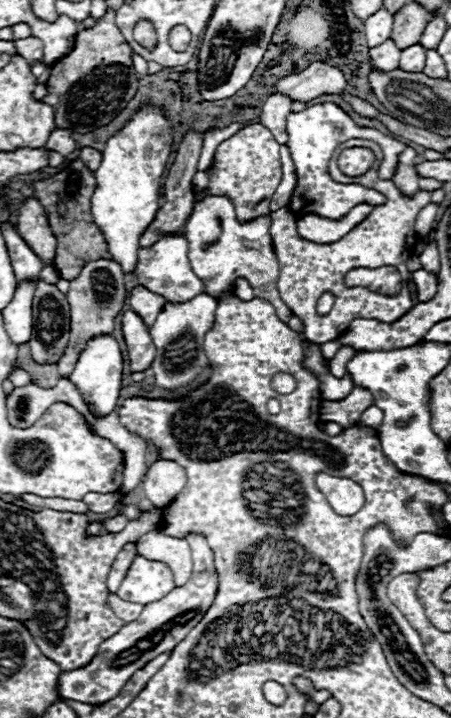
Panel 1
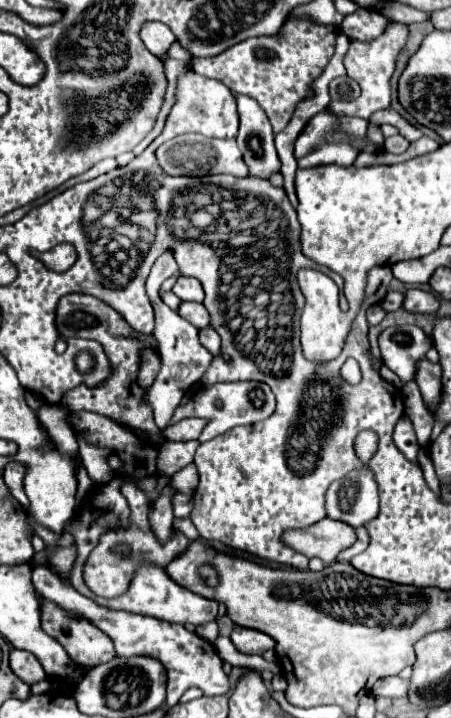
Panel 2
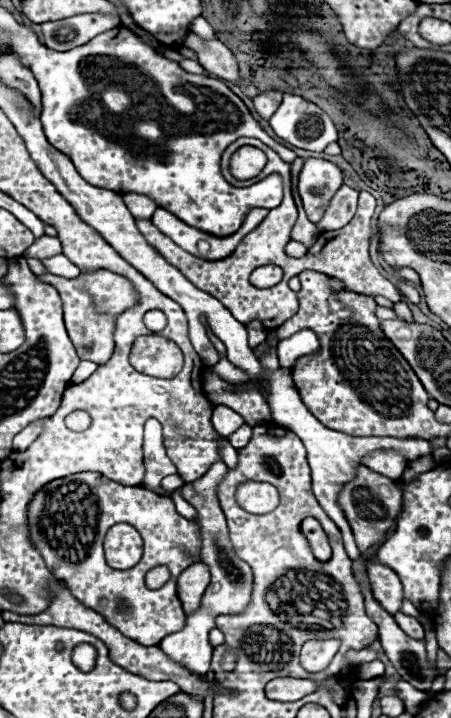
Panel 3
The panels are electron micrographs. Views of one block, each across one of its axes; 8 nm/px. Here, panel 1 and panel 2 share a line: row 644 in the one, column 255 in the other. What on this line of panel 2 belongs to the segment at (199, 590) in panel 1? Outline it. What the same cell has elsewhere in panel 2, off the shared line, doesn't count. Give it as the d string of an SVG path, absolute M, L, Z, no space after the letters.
M234 94L234 98L240 114L240 132L236 140L250 168L250 176L270 178L272 172L280 170L280 160L274 148L274 132L266 112L250 96Z

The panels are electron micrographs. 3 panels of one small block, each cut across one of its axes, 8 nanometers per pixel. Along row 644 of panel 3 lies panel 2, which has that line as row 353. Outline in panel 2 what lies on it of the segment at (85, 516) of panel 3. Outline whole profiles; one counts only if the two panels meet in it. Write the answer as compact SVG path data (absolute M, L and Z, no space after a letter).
M144 350L144 366L140 368L140 386L144 388L152 386L158 370L160 370L158 354L152 354L152 350Z

